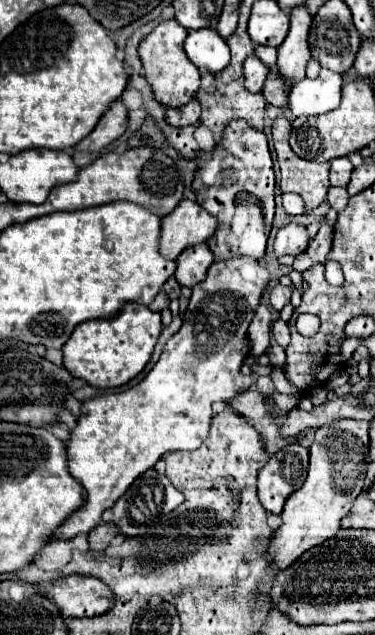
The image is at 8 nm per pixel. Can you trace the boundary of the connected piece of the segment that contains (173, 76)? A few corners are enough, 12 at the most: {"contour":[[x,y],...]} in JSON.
{"contour":[[161,22],[139,44],[143,76],[167,108],[189,104],[199,70],[187,30]]}

